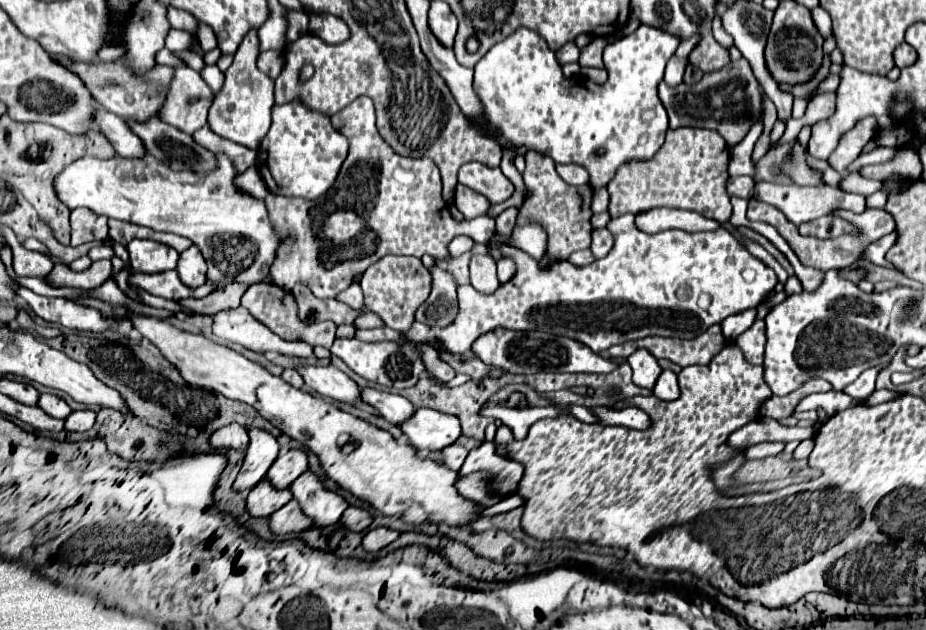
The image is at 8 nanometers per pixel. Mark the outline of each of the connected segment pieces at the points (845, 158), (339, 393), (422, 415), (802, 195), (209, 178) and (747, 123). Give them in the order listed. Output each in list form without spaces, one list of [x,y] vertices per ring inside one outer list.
[[[866,117],[854,129],[850,129],[848,133],[844,133],[840,137],[840,143],[838,143],[836,151],[828,159],[828,163],[832,165],[832,169],[836,169],[838,173],[842,173],[860,153],[871,152],[875,148],[875,145],[873,144],[873,140],[870,139],[874,137],[876,129],[878,129],[876,117]]]
[[[304,365],[304,367],[296,367],[296,371],[302,375],[306,389],[322,397],[344,401],[344,403],[360,401],[360,387],[348,375],[344,375],[340,369],[332,365],[328,367]]]
[[[416,409],[416,413],[398,427],[408,437],[410,445],[418,451],[440,451],[442,447],[454,443],[460,435],[460,421],[434,409]]]
[[[760,181],[756,183],[754,189],[754,197],[760,201],[768,201],[772,203],[776,209],[780,209],[786,217],[790,217],[792,223],[806,223],[812,221],[816,217],[824,217],[824,215],[832,215],[838,209],[846,209],[846,211],[864,211],[866,209],[866,199],[858,193],[844,193],[836,187],[830,185],[814,185],[814,187],[802,187],[796,183],[788,183],[788,185],[778,185],[778,183],[766,183]]]
[[[150,153],[140,159],[112,157],[106,161],[82,157],[56,177],[54,189],[70,211],[86,207],[96,215],[188,237],[208,263],[208,279],[218,281],[220,287],[232,281],[252,285],[268,275],[282,237],[270,223],[264,201],[248,197],[234,185],[234,177],[226,155],[218,155],[218,167],[212,173],[174,171]]]
[[[746,59],[732,61],[728,67],[720,69],[720,73],[704,73],[698,83],[680,83],[670,87],[666,81],[660,83],[658,97],[668,111],[670,127],[700,127],[700,129],[716,129],[728,147],[738,145],[750,127],[762,119],[762,87],[756,81],[752,67]]]

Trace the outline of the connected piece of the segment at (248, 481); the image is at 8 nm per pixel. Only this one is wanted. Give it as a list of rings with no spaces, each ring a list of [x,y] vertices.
[[[250,429],[248,437],[250,443],[246,449],[244,465],[234,481],[234,489],[240,493],[248,493],[256,483],[260,483],[278,457],[278,441],[268,431]]]

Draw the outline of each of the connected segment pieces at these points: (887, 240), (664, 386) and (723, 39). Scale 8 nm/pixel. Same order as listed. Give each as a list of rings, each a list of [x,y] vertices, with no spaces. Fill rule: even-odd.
[[[890,233],[890,235],[874,241],[874,245],[868,245],[870,249],[864,253],[864,255],[868,255],[868,261],[874,263],[874,265],[880,265],[880,267],[895,269],[891,263],[888,263],[888,261],[884,259],[886,251],[894,245],[894,239],[896,239],[896,233]]]
[[[662,371],[662,375],[658,377],[656,387],[654,387],[652,393],[654,393],[658,399],[664,399],[664,401],[678,399],[678,397],[680,397],[680,387],[678,387],[676,373],[672,373],[672,371]]]
[[[715,16],[715,19],[712,21],[712,32],[716,41],[722,46],[729,48],[734,45],[734,40],[722,27],[722,22],[720,17]]]

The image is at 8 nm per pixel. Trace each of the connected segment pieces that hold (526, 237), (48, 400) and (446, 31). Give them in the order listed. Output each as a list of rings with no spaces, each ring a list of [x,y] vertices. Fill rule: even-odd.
[[[518,225],[518,227],[514,227],[510,237],[504,237],[504,235],[495,232],[492,235],[492,241],[488,241],[488,251],[494,261],[500,261],[504,257],[500,253],[500,245],[520,249],[539,262],[544,257],[544,245],[546,245],[544,229],[540,229],[540,225]]]
[[[40,395],[38,407],[42,407],[48,415],[52,415],[56,419],[66,419],[72,413],[68,403],[64,399],[60,399],[58,395]]]
[[[432,1],[430,13],[428,13],[428,21],[430,21],[430,29],[432,29],[434,37],[444,47],[452,47],[454,45],[454,35],[456,35],[456,29],[458,29],[458,21],[452,15],[448,3]]]

